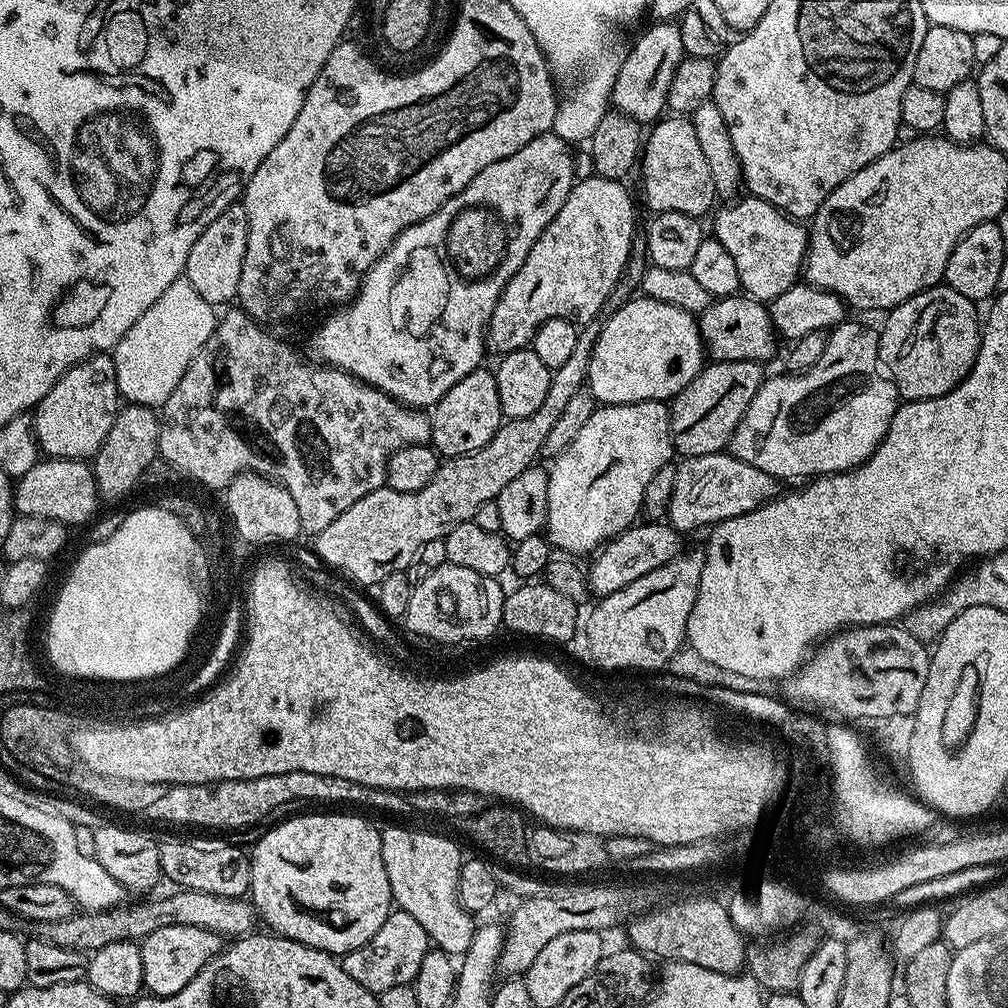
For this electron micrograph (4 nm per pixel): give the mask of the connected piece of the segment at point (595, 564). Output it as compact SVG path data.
M637 522L632 527L627 528L620 536L607 541L591 557L592 569L587 569L586 580L592 583L592 588L597 592L597 597L603 598L622 590L622 586L630 586L642 574L650 574L650 570L658 570L658 566L666 566L675 556L682 551L681 533L677 532L671 524L667 522L648 522L643 524Z

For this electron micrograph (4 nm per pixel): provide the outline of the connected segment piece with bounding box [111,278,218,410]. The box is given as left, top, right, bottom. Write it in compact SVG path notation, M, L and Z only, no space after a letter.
M186 278L170 282L158 302L154 302L154 306L126 330L111 353L121 397L130 404L159 409L174 393L174 386L178 386L198 350L206 346L206 338L210 338L217 323L217 309L206 302Z

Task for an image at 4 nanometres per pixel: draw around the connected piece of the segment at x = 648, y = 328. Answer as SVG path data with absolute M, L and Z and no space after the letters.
M643 294L637 297L637 300L625 300L608 321L600 324L598 342L594 342L586 388L601 405L637 404L647 400L671 401L705 367L706 349L697 317L678 306L672 306L670 302L652 300Z

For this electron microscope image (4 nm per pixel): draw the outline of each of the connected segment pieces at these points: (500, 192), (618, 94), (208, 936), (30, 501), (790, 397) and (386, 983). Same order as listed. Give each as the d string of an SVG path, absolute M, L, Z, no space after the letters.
M545 134L534 138L530 142L526 142L526 146L522 146L522 150L510 154L510 158L486 166L486 170L482 170L482 174L478 174L472 179L461 192L454 194L454 198L450 198L434 214L430 214L430 218L402 230L402 234L396 236L396 241L391 248L386 249L378 258L378 262L374 262L372 269L364 273L360 291L352 297L350 303L347 306L337 307L331 313L333 316L317 330L316 337L312 340L317 354L320 355L317 357L325 364L331 364L332 367L338 368L342 372L350 373L364 384L382 390L386 395L400 401L401 404L421 410L431 409L432 405L437 404L442 398L442 394L446 394L446 390L450 390L450 386L454 386L454 382L466 378L466 374L481 367L483 360L480 359L483 358L484 352L486 353L488 323L494 314L494 306L498 302L502 290L508 285L510 278L514 278L514 274L522 266L522 262L526 262L526 254L530 254L530 246L534 246L534 242L538 242L542 230L546 230L546 226L550 226L554 214L558 214L558 210L562 210L562 202L566 202L572 185L577 181L577 170L573 157L574 152L568 141L558 135Z
M654 22L652 24L637 38L636 45L629 52L627 49L623 53L610 101L615 111L626 114L632 120L638 121L641 126L651 125L665 115L674 70L678 70L686 55L682 46L679 23Z
M162 926L162 930L154 930L154 934L145 936L140 949L142 950L142 974L144 988L153 996L169 996L178 994L186 982L190 982L220 953L222 938L216 932L206 930L202 926Z
M41 458L14 484L14 508L19 515L50 518L65 526L87 525L97 515L96 500L96 479L91 467L83 460Z
M851 322L838 325L828 332L822 358L818 358L812 368L783 375L769 375L758 394L754 394L754 402L750 402L732 436L731 455L780 482L796 480L799 476L831 476L856 468L871 458L872 452L884 440L898 407L896 385L882 371L880 338L875 327L867 328L864 324Z
M399 910L389 912L386 922L358 950L343 953L342 963L346 974L358 982L358 986L366 986L366 990L377 994L390 990L390 986L411 984L418 974L418 966L422 966L422 958L430 951L430 941L426 930L418 926L418 921L410 918L410 914Z

